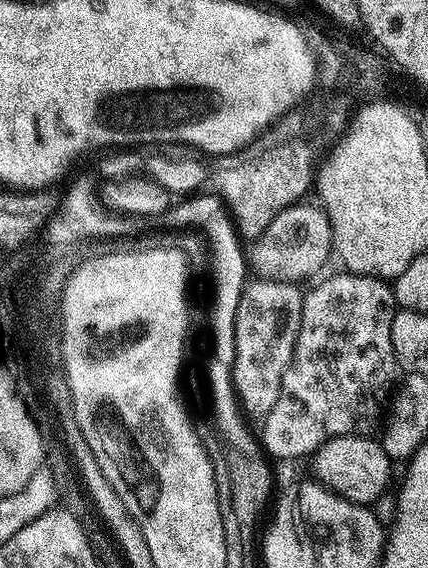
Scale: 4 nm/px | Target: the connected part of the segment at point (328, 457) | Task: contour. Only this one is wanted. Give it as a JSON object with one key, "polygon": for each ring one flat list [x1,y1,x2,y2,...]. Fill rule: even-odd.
{"polygon":[[344,435,329,439,312,456,311,462,317,479,329,490,351,500,352,503,373,505,373,502,388,489,389,482,393,479,394,464,382,444,369,435]]}

